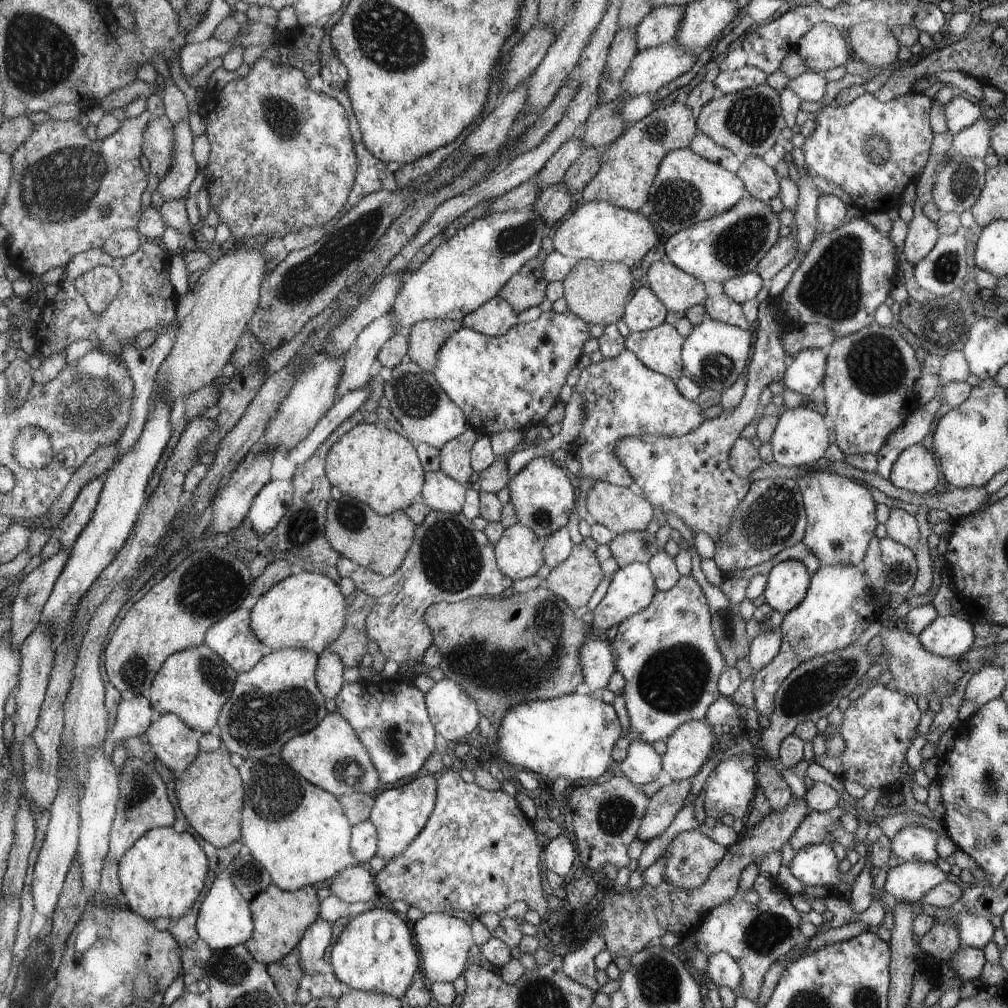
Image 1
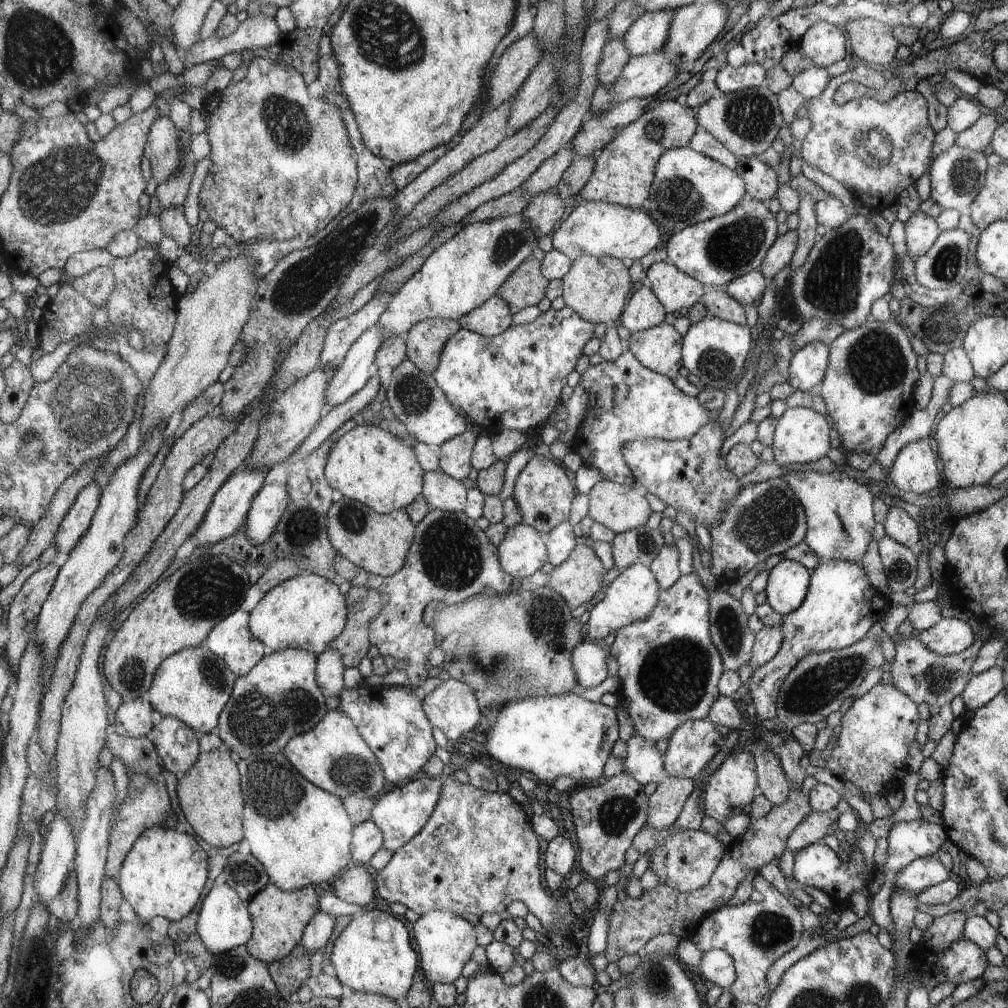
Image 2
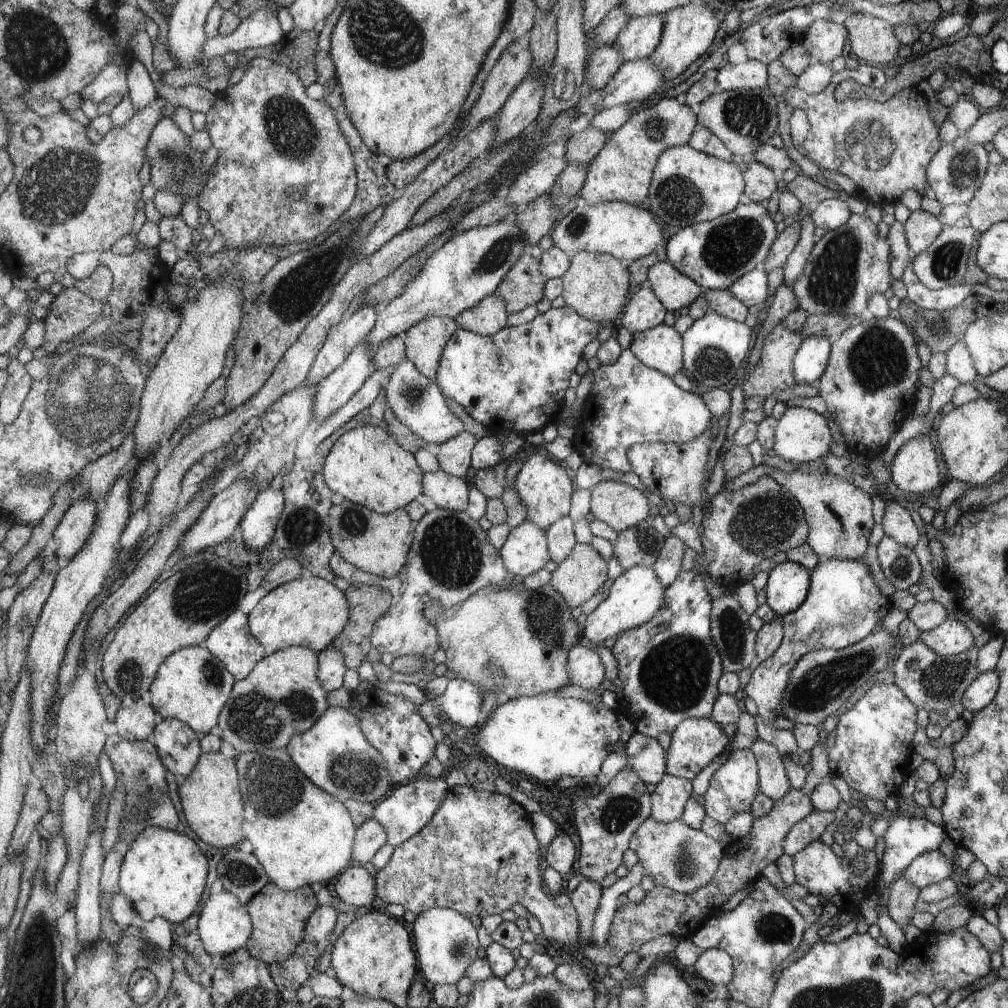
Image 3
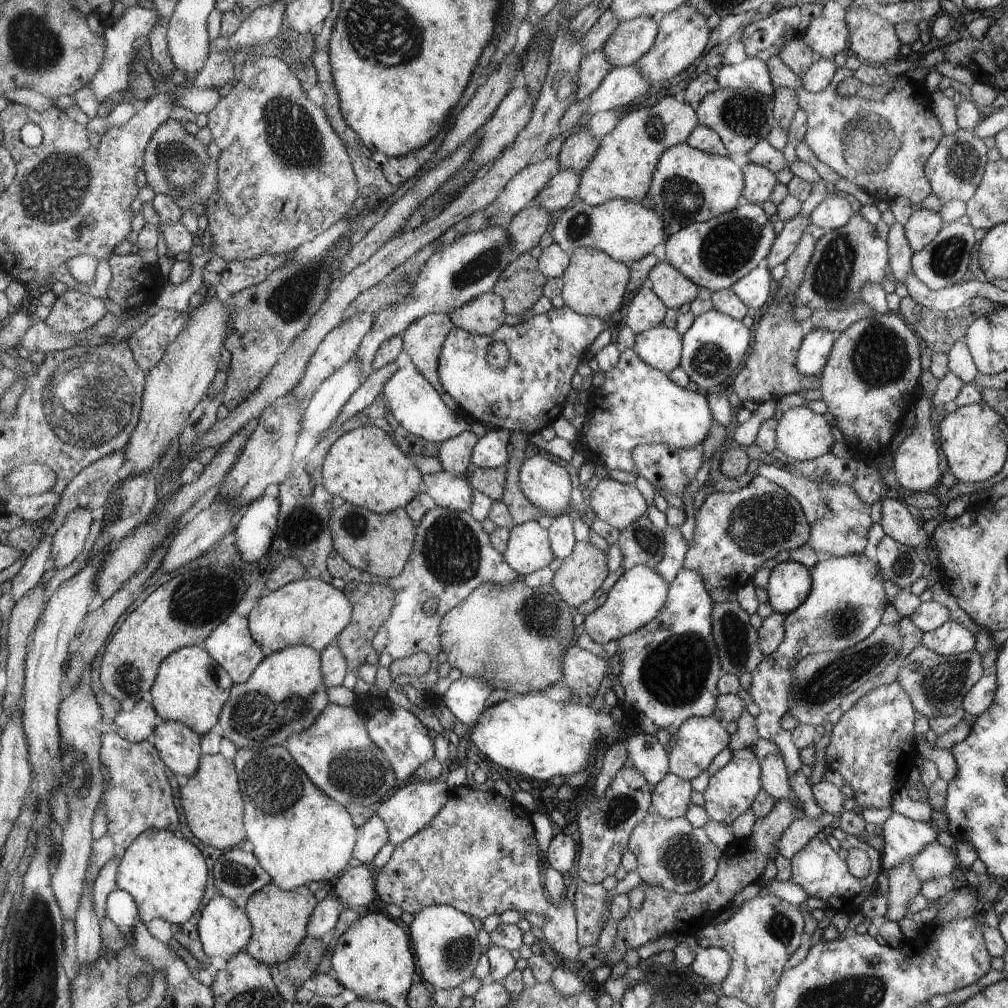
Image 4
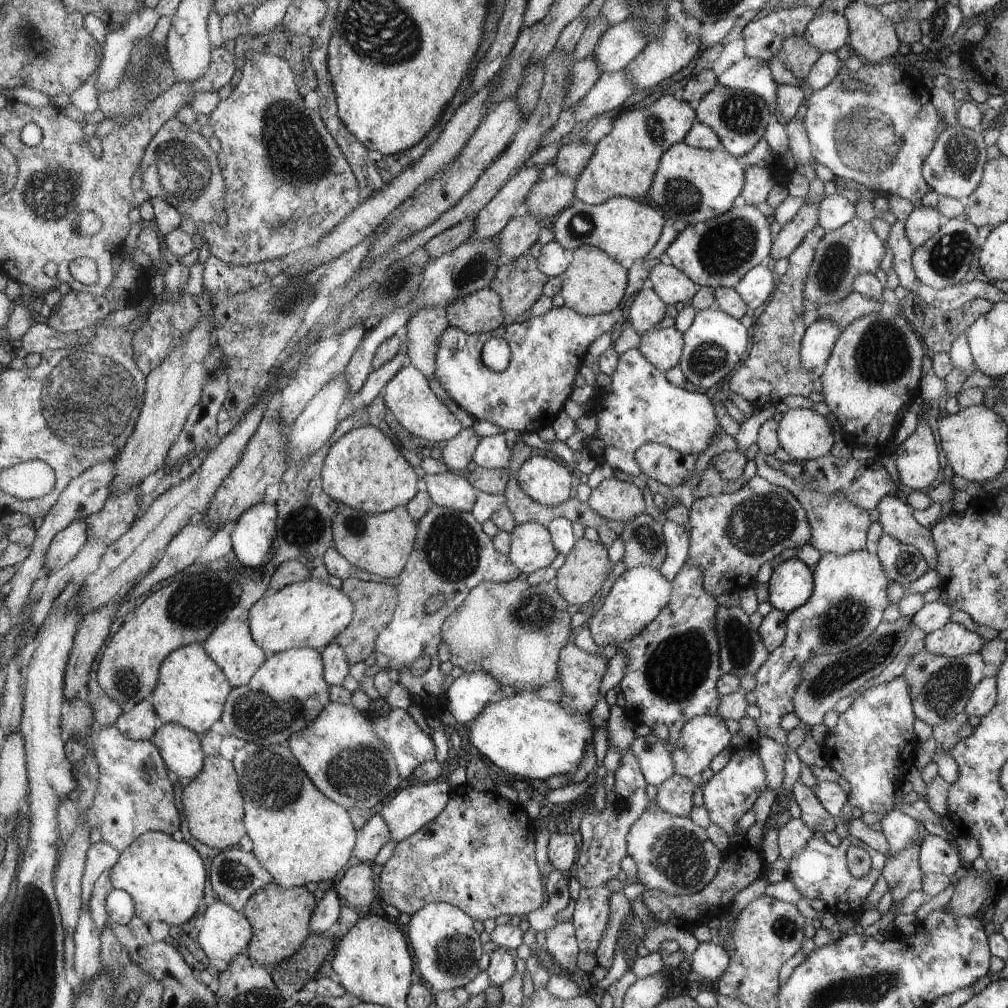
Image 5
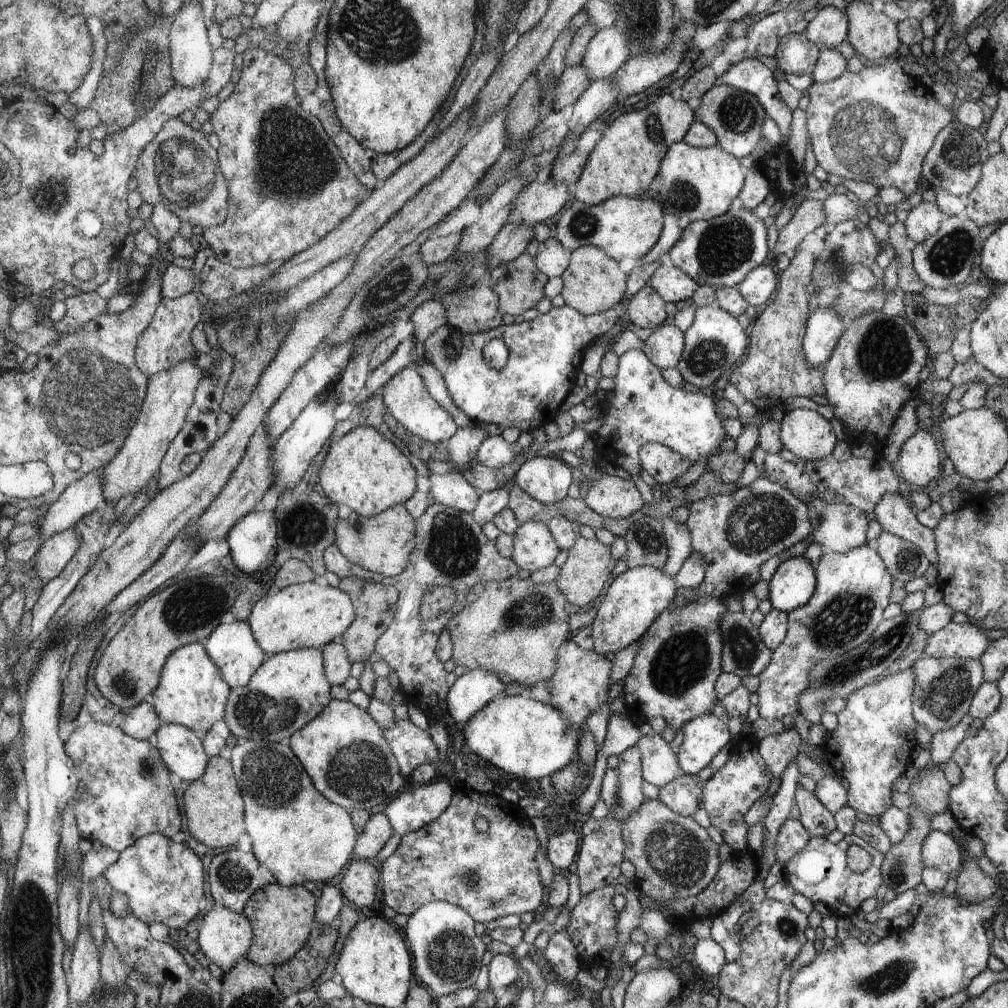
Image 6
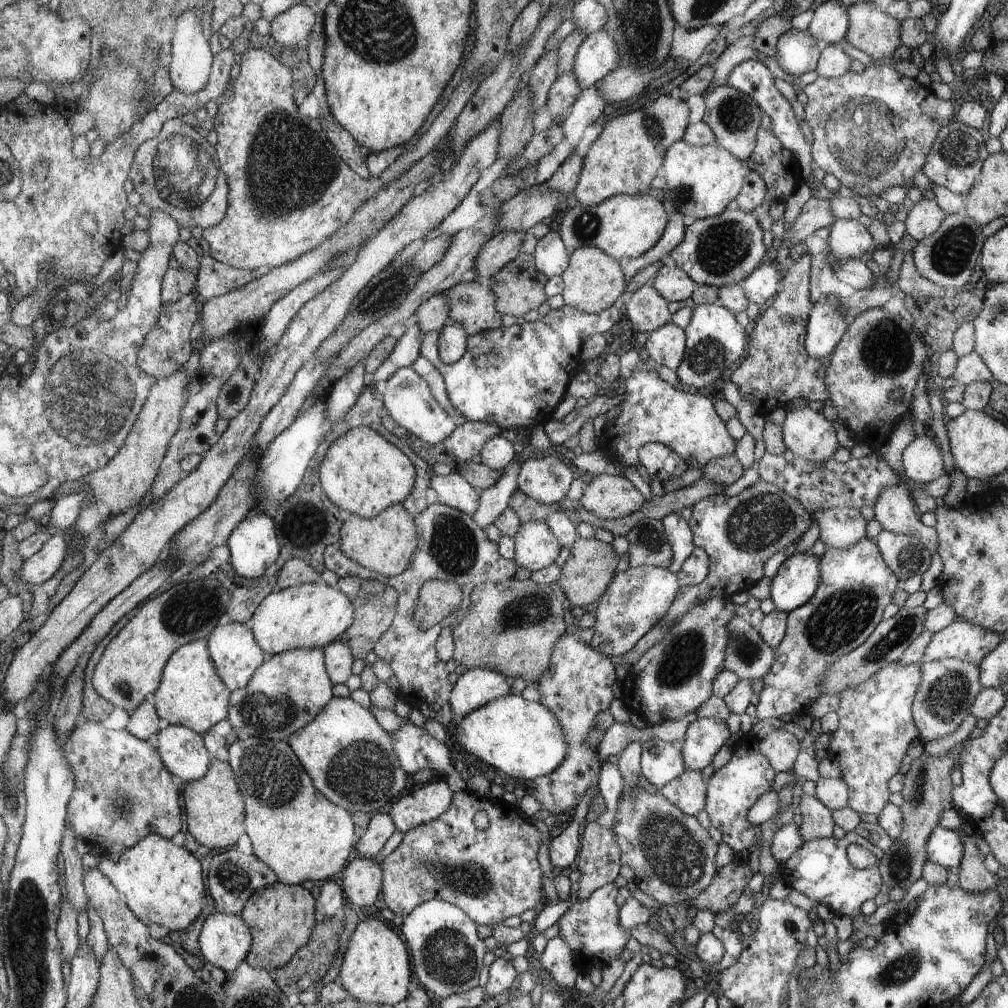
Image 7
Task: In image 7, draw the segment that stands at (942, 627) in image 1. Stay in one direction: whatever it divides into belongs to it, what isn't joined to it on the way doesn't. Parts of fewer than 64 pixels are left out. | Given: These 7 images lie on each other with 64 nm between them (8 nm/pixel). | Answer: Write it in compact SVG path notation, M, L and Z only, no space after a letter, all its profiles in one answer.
M959 619L933 634L924 654L925 661L953 657L980 665L984 656L988 656L1002 640L999 633Z

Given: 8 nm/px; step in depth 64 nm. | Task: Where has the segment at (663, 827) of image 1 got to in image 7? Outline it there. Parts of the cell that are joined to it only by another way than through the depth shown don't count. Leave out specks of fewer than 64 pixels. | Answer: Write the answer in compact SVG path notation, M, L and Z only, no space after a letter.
M685 771L660 792L687 816L696 817L707 807L707 782L700 771Z

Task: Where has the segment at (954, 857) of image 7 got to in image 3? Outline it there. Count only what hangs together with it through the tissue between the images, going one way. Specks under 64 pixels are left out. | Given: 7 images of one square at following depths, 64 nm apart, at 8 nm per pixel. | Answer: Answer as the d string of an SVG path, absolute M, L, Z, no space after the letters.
M940 850L920 854L901 874L908 878L918 890L946 880L952 874L952 864Z

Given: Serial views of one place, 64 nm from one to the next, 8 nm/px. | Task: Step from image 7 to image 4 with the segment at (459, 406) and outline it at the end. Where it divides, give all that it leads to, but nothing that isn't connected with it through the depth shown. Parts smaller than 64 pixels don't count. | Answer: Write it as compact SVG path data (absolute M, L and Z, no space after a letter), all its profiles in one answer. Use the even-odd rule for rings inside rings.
M568 306L552 309L540 316L534 315L528 320L508 326L504 324L499 331L492 335L475 335L463 329L454 328L442 346L438 360L438 377L441 387L458 403L459 408L472 422L491 424L494 429L505 429L511 434L520 432L528 436L540 433L543 428L551 426L559 419L564 408L564 400L570 392L570 380L580 364L580 358L585 358L588 346L594 338L613 323L622 322L625 311L616 312L611 318L596 318L576 313ZM492 342L504 342L508 348L508 364L504 368L496 368L486 360L486 350Z

